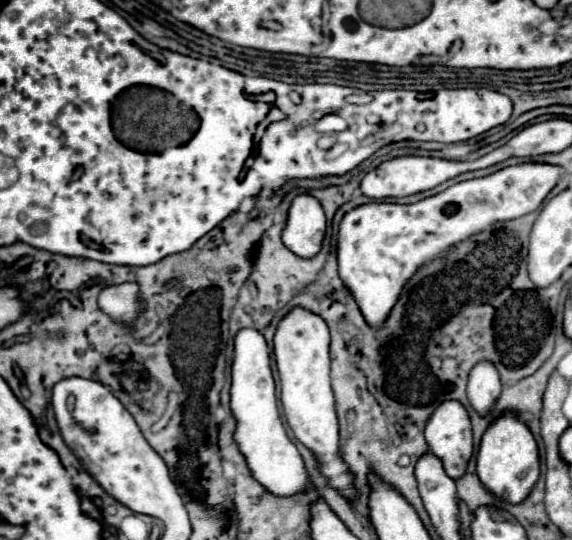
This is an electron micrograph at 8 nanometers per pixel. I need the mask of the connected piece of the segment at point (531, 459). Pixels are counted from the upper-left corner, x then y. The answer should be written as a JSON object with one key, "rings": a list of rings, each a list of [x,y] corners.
{"rings":[[[503,415],[491,423],[477,453],[477,475],[487,491],[507,503],[521,503],[539,479],[539,451],[529,427],[515,415]]]}

